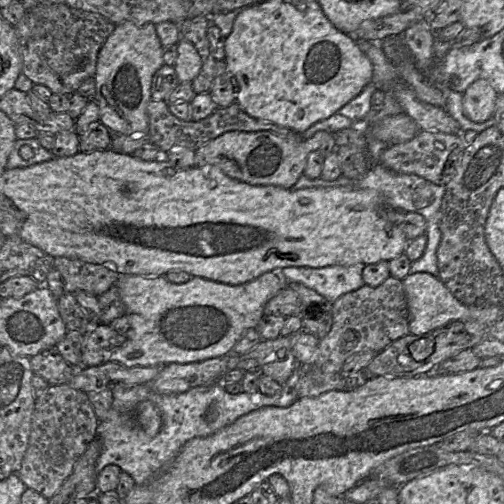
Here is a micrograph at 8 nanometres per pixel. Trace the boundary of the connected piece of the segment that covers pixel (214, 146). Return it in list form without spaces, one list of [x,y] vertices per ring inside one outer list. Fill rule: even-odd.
[[[230,131],[206,142],[195,151],[196,166],[218,166],[229,177],[250,185],[292,189],[304,174],[308,156],[319,150],[322,140],[329,133],[317,131],[311,138],[295,142],[272,131]]]

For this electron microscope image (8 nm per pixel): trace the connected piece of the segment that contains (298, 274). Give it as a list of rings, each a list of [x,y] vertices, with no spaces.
[[[357,263],[351,266],[334,265],[323,268],[287,267],[282,269],[282,273],[288,282],[301,283],[333,303],[344,294],[355,291],[365,285],[362,277],[365,266],[363,263]]]

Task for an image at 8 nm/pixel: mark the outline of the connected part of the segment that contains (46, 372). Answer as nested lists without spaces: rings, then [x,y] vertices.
[[[56,347],[31,357],[30,362],[34,375],[45,379],[49,385],[67,384],[76,371],[63,359]]]

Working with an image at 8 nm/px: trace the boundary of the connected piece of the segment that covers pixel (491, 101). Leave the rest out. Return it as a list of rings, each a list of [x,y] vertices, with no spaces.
[[[477,79],[463,92],[463,113],[473,122],[494,116],[498,93],[486,79]]]

